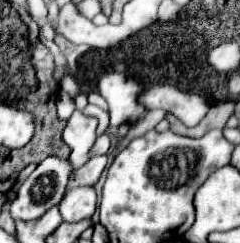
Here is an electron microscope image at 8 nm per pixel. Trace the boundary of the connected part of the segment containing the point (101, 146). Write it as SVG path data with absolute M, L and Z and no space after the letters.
M100 135L94 143L94 147L90 149L90 157L104 155L104 153L108 153L108 149L110 149L110 135Z

